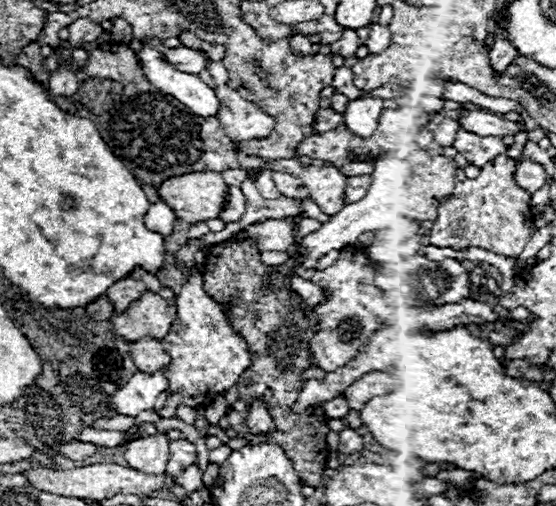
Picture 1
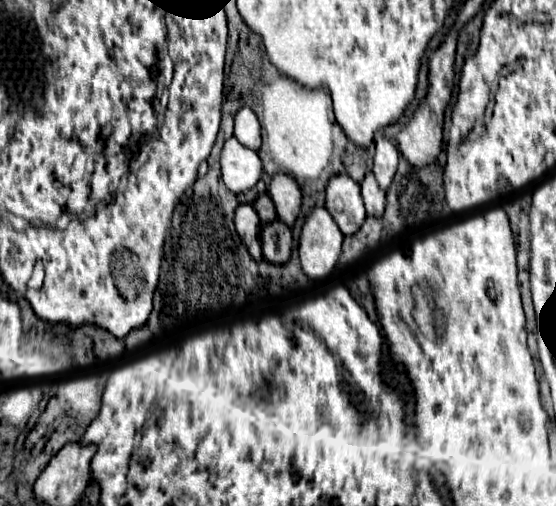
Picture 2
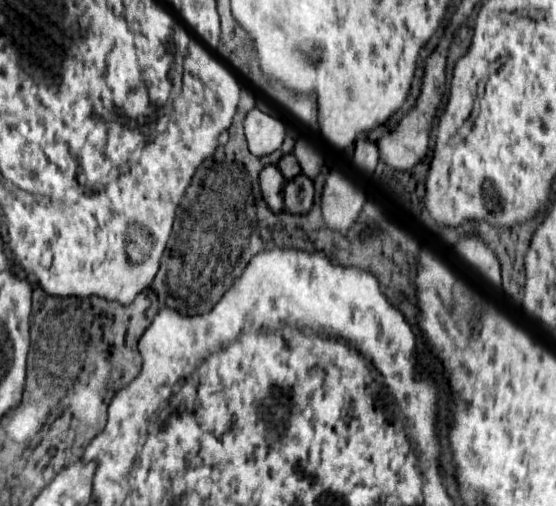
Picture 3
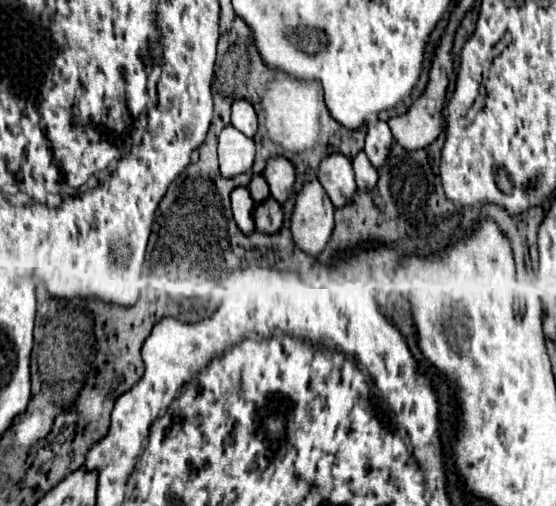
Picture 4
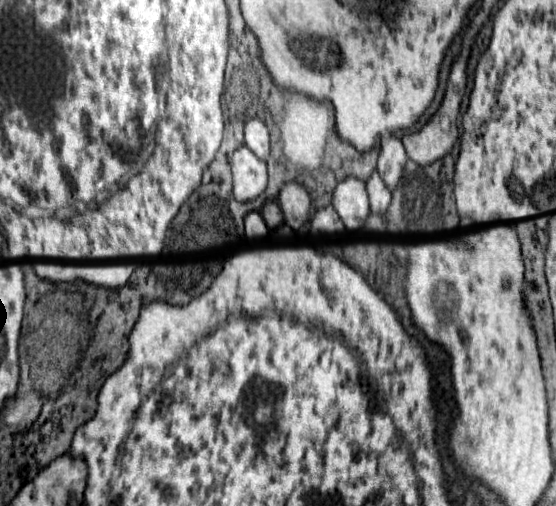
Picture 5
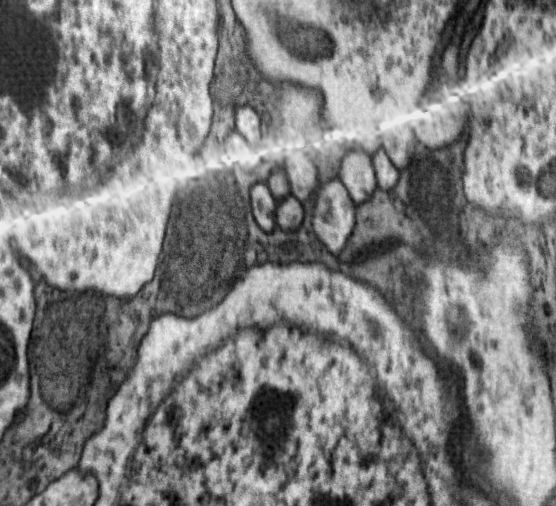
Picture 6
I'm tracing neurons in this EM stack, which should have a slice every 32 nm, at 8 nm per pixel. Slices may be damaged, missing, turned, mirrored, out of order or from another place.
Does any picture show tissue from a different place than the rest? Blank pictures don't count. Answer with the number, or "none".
1

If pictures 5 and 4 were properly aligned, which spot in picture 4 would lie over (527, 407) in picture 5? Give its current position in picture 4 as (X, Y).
(539, 426)

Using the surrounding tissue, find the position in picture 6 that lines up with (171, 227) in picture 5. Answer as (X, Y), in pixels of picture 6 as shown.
(177, 201)

